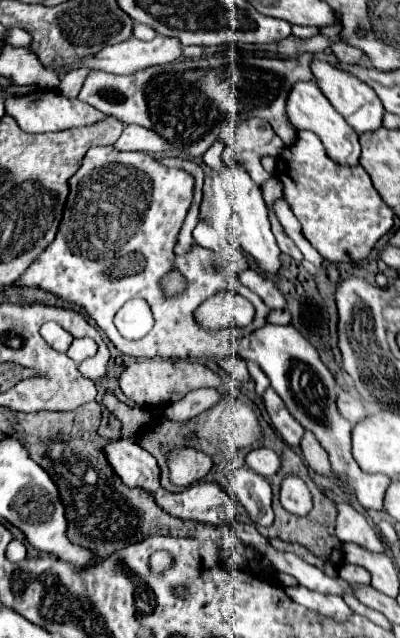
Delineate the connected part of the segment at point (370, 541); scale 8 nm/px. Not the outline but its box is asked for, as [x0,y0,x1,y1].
[324,491,384,553]

